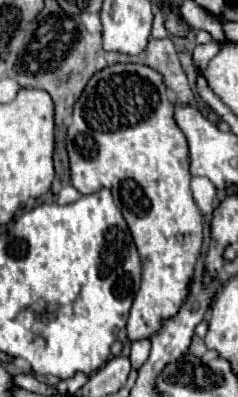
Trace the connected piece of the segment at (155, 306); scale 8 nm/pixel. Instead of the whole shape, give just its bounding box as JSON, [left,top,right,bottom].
[66,63,202,341]

